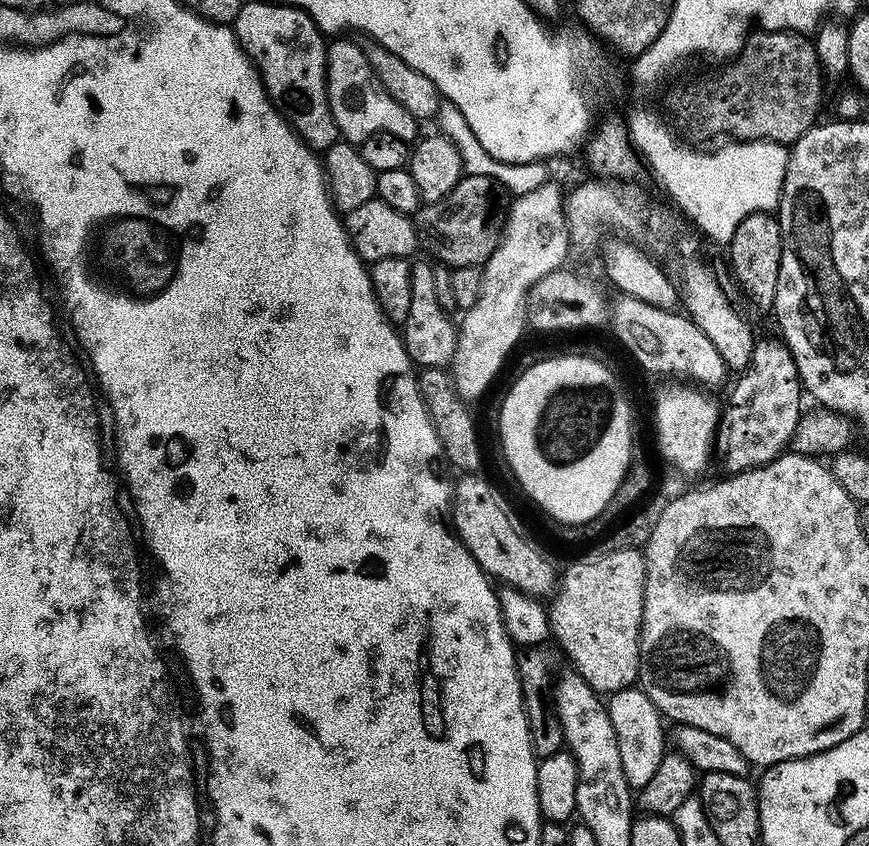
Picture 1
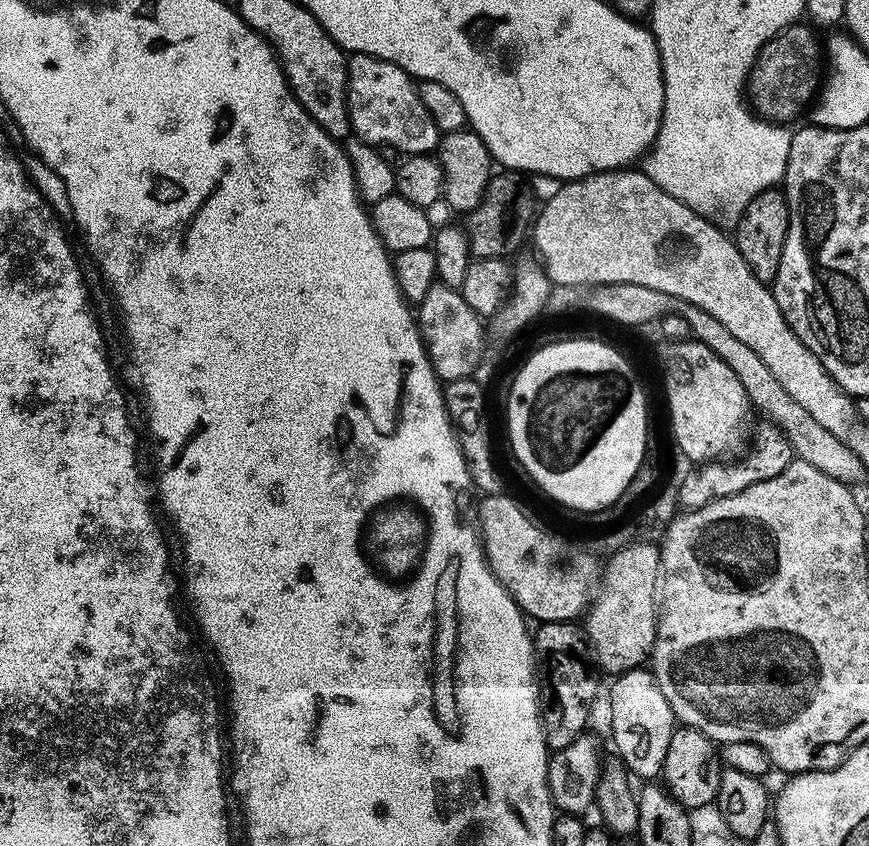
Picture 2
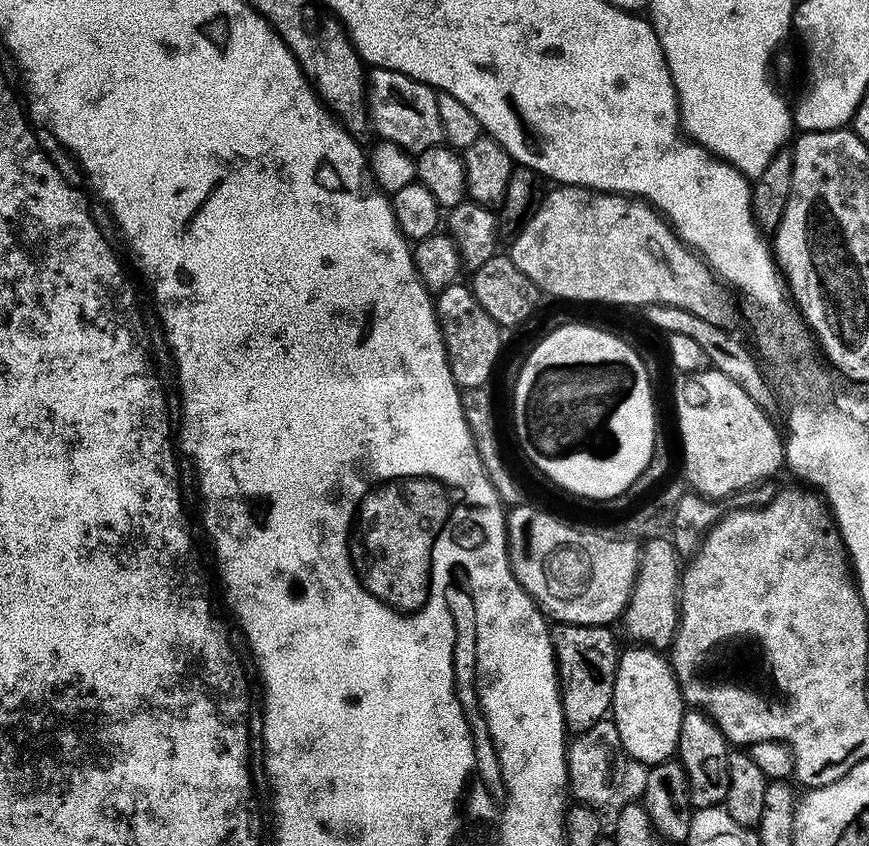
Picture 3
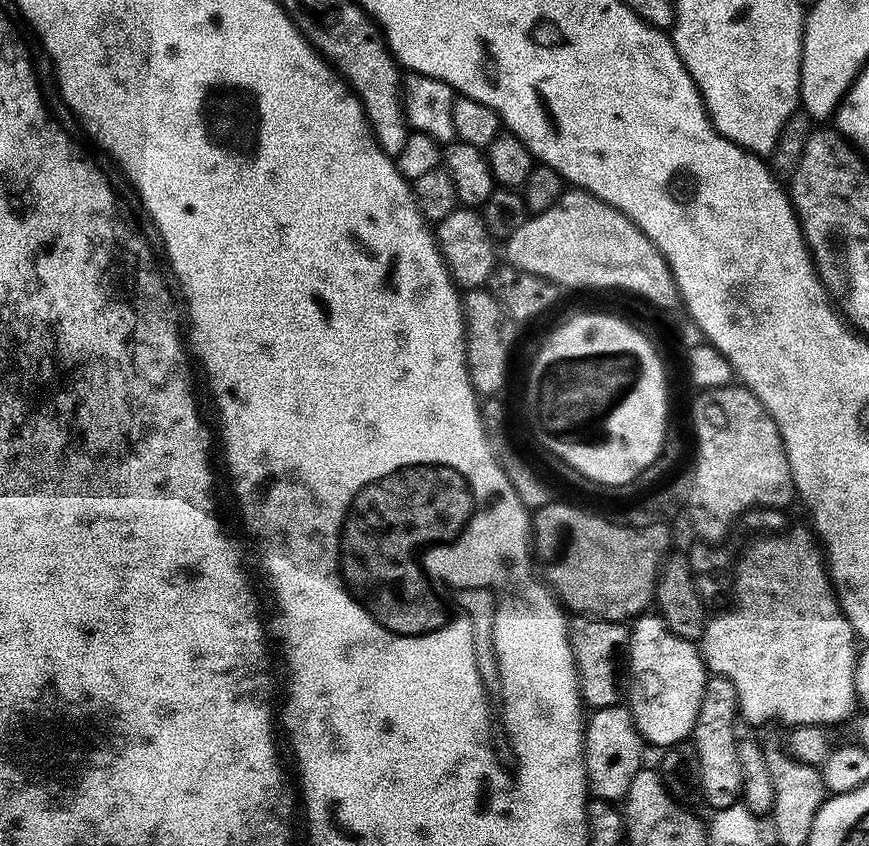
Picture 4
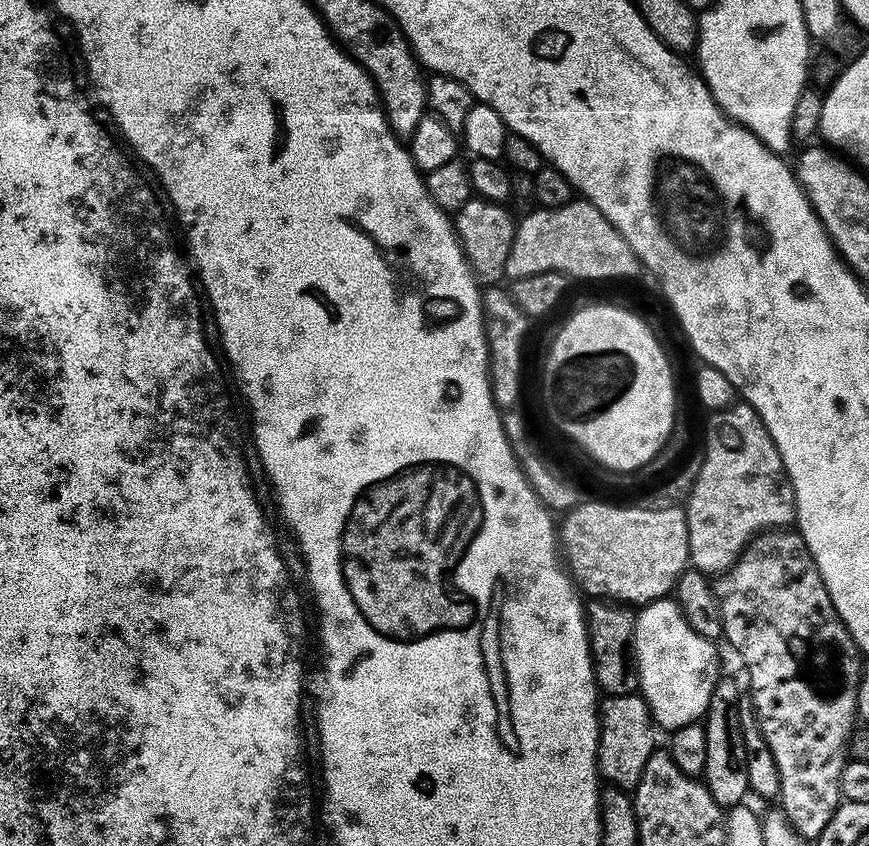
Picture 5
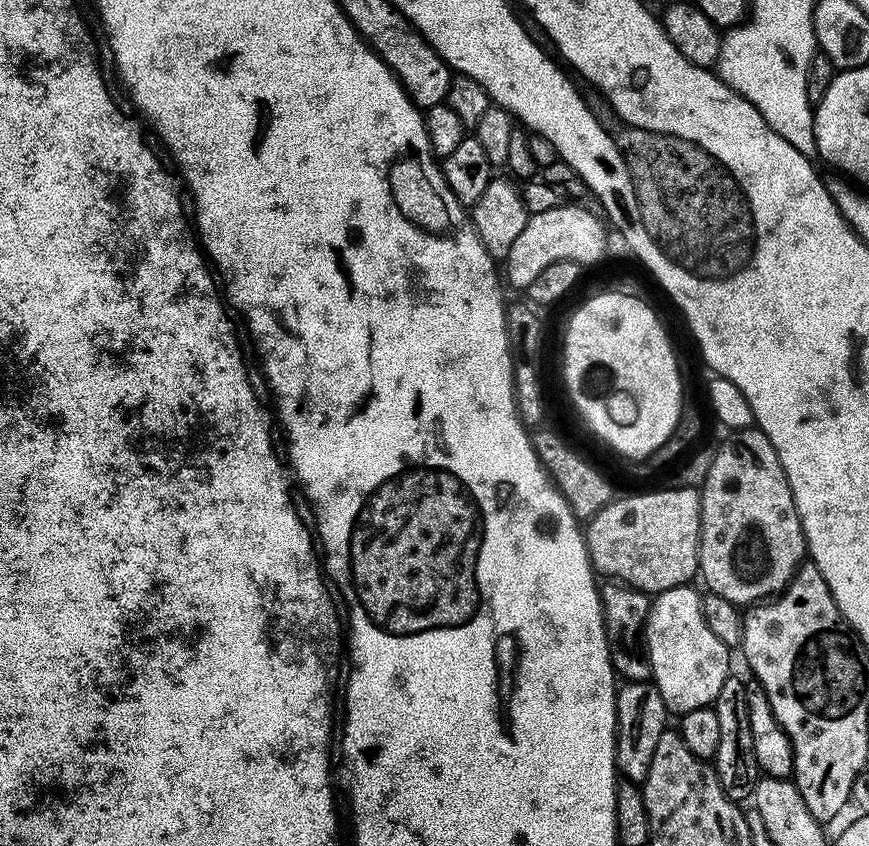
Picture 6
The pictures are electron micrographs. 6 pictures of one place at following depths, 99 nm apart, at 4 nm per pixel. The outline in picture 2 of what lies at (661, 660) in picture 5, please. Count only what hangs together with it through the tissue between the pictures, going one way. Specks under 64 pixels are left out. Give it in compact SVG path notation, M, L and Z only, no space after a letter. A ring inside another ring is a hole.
M643 667L621 672L613 680L616 681L608 692L608 712L612 715L612 740L616 743L616 752L633 777L641 776L641 781L651 781L663 773L666 746L670 746L674 731L670 702L666 702L662 690L658 690L651 671Z

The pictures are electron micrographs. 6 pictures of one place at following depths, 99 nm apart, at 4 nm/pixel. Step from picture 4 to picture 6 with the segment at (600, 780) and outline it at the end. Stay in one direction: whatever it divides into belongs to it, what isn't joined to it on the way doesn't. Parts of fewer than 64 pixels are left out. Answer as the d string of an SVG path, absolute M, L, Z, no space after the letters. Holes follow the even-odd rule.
M634 680L619 685L616 694L616 770L623 779L643 782L668 719L668 707L662 702L662 694L658 694L655 684Z

